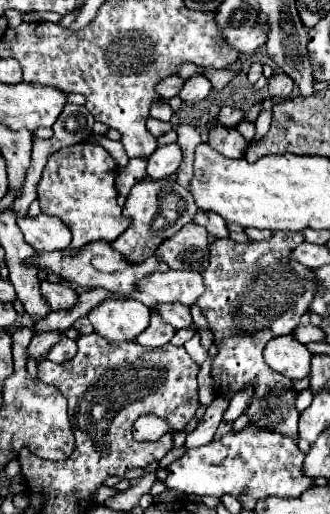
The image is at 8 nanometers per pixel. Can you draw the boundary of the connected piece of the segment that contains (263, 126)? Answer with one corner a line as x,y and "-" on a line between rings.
261,111
259,119
255,121
255,125
257,125
257,133
255,133
253,141
259,141
261,137
265,137
265,133
269,131
269,125
271,125
271,119
273,119
273,113
271,113
271,111

